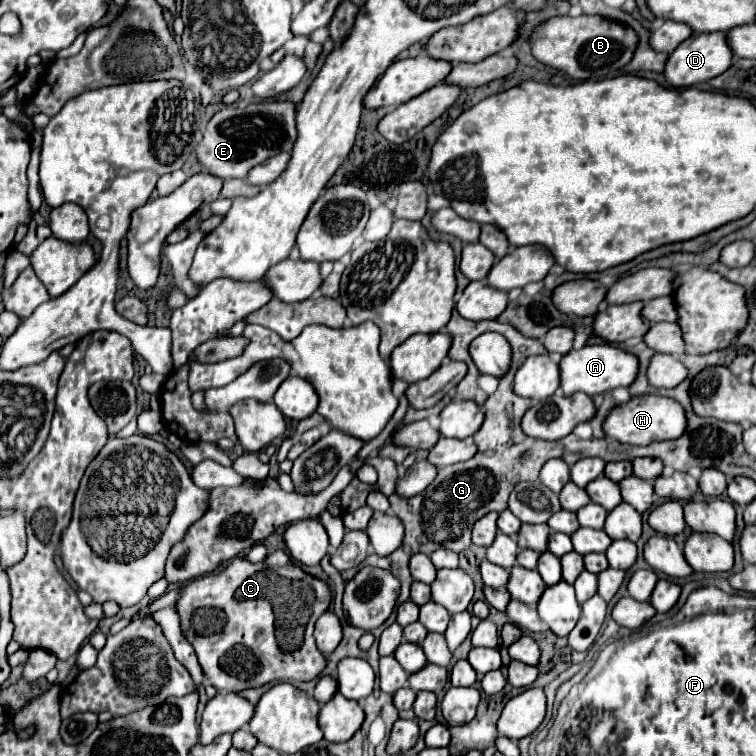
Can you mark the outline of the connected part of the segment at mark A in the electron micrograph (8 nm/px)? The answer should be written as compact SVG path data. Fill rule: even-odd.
M610 344L584 346L580 350L570 350L560 360L560 388L564 396L572 396L574 392L594 396L598 392L608 392L618 386L630 386L636 378L636 372L638 372L638 358L634 354L628 354Z

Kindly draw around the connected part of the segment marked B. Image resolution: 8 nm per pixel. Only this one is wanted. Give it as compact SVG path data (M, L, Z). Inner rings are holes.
M554 16L538 24L528 38L532 56L538 62L558 68L574 80L598 80L620 74L620 70L630 62L636 42L638 38L632 28L610 22L602 16Z

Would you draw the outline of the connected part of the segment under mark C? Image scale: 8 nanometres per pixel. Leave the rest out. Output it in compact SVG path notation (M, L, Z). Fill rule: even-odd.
M278 550L258 564L234 558L224 570L188 582L182 586L176 608L184 636L194 646L198 662L214 688L240 692L274 680L292 682L320 676L326 660L316 648L312 632L318 616L328 610L330 600L330 590L322 580L306 574L286 552ZM250 664L252 674L244 672Z

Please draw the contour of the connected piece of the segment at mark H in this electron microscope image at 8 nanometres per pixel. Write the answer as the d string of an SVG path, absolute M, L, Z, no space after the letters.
M650 394L650 396L634 396L628 402L614 406L610 410L610 414L606 416L602 428L604 428L606 436L610 436L622 444L648 446L658 440L672 440L676 436L682 436L684 424L686 424L684 410L680 408L680 404L676 400L658 396L658 394Z

